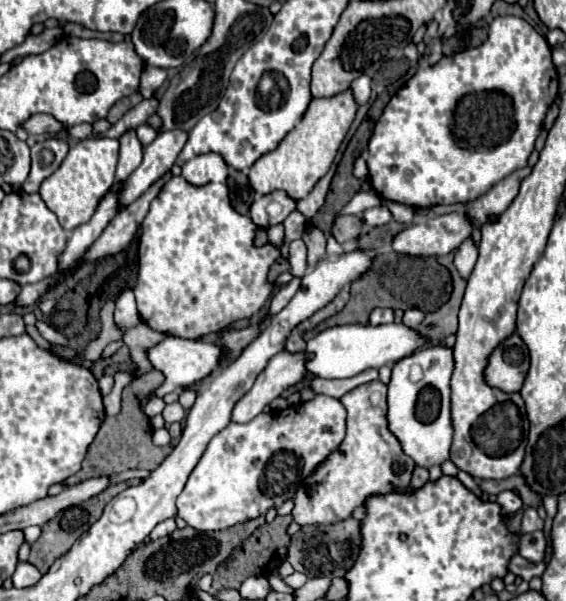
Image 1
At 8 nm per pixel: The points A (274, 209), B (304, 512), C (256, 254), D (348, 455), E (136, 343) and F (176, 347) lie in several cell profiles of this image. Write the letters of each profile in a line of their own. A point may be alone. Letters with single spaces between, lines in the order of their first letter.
A
B D
C
E
F

